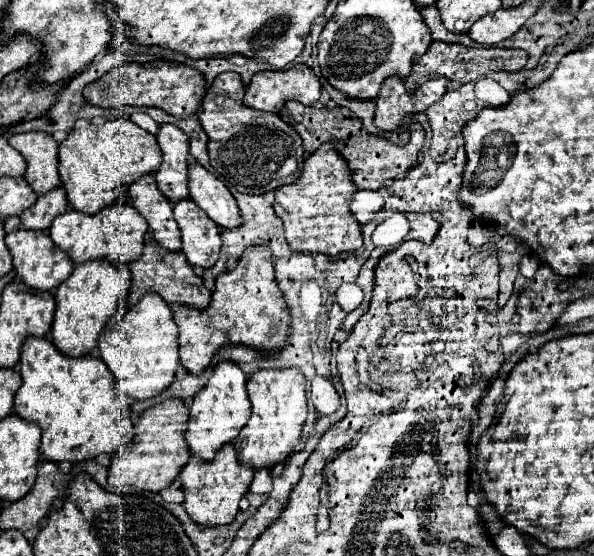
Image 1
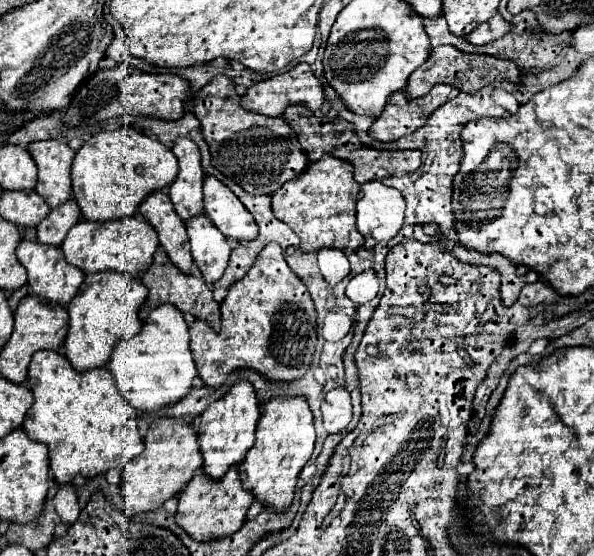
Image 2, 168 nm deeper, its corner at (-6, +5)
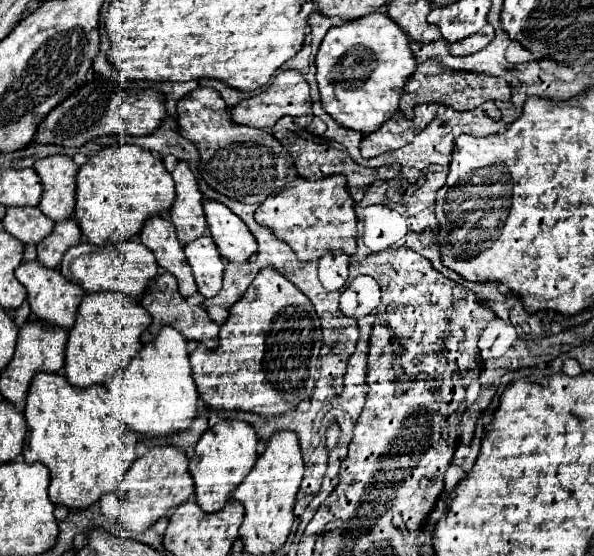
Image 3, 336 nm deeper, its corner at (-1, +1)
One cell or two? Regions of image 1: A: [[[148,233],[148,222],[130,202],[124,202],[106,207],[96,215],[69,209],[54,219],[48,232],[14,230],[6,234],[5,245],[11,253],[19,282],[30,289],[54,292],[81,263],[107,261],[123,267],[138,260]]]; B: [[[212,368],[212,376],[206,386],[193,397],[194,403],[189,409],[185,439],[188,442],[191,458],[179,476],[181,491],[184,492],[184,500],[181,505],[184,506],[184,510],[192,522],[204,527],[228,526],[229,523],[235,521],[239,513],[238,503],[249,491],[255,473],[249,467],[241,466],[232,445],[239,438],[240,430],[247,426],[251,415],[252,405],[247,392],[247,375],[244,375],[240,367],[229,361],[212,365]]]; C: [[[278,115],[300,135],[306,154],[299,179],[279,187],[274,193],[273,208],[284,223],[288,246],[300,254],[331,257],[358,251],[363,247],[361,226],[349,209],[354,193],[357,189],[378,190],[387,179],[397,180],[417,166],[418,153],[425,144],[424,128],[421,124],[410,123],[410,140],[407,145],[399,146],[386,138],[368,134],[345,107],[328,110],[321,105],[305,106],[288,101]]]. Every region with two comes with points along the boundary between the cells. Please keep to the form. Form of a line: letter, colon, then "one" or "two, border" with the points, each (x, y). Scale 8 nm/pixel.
A: two, border (47, 232), (51, 240), (76, 264)
B: two, border (231, 445), (223, 446), (210, 461), (205, 461), (194, 455), (191, 456)
C: two, border (306, 155), (324, 142), (332, 141), (336, 152), (347, 164), (351, 181), (358, 188)

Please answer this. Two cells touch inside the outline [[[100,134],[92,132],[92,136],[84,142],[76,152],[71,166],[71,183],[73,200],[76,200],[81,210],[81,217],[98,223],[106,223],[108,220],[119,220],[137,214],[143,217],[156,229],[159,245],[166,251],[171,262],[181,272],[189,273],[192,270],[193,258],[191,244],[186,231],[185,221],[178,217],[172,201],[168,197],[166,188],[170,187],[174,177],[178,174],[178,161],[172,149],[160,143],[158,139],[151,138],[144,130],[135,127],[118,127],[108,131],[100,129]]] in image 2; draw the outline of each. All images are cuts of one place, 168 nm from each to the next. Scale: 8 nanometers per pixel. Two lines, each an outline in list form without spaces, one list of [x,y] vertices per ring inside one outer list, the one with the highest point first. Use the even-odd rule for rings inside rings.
[[[118,127],[108,131],[100,129],[100,134],[92,132],[92,136],[84,142],[76,152],[71,166],[71,183],[73,200],[76,200],[81,210],[81,217],[98,223],[108,220],[119,220],[137,215],[139,204],[154,191],[166,190],[178,174],[178,161],[172,149],[151,138],[144,130],[135,127]]]
[[[166,190],[148,194],[139,204],[137,213],[156,229],[159,245],[181,272],[192,270],[191,244],[185,221],[178,217]]]

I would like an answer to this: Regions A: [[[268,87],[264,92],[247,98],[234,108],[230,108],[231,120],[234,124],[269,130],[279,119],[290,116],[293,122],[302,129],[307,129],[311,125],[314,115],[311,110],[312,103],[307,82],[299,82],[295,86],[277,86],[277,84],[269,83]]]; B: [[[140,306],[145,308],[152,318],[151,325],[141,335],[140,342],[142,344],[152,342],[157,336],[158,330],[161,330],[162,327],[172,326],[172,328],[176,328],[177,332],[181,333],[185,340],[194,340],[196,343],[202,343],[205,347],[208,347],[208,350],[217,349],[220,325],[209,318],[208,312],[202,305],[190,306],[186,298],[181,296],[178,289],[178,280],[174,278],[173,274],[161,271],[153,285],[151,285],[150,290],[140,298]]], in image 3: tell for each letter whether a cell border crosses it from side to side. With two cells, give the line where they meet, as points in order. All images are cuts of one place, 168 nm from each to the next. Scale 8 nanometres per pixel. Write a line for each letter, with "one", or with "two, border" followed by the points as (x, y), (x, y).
A: one
B: one

